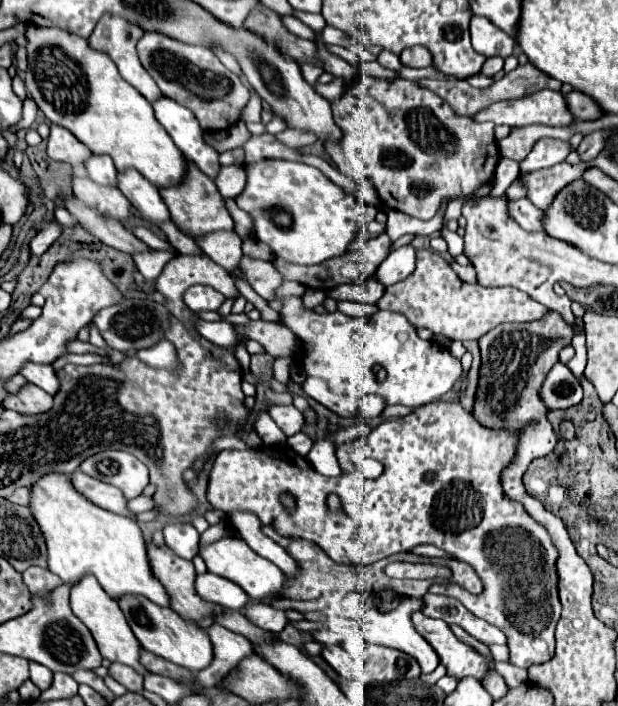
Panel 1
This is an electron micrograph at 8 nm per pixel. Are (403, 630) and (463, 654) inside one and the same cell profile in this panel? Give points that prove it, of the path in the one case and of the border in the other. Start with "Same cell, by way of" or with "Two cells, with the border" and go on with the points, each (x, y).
Two cells, with the border (412, 615), (413, 625), (415, 626), (415, 629), (435, 648), (435, 651), (439, 654), (441, 664)

